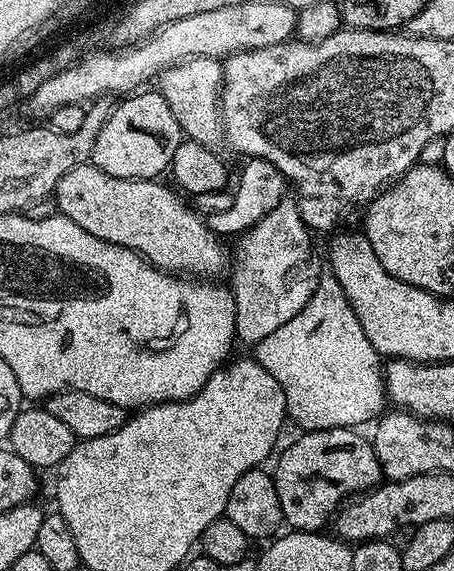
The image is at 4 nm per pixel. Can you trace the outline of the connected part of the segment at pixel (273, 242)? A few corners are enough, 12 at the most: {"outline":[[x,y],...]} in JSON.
{"outline":[[296,199],[236,237],[231,308],[256,346],[321,281]]}

